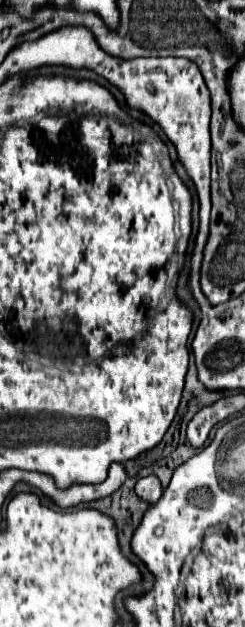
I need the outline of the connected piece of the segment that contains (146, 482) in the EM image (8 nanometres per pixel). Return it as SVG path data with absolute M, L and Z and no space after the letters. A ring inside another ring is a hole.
M148 475L148 477L142 477L138 483L136 483L136 493L140 499L144 499L146 503L156 503L160 497L162 497L162 485L160 485L160 479L156 475Z

